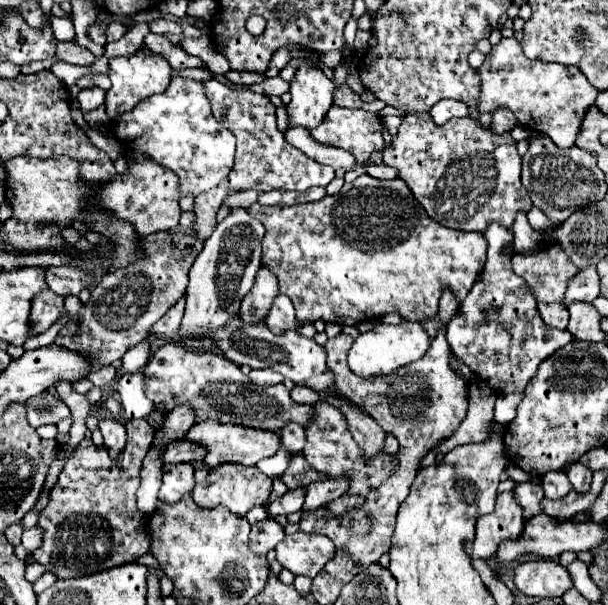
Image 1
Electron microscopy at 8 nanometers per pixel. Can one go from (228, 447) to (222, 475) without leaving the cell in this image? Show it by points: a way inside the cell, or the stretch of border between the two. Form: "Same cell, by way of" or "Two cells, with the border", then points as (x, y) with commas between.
Two cells, with the border (210, 470), (218, 467), (218, 465), (223, 465), (224, 463), (237, 463), (238, 465), (256, 466)

